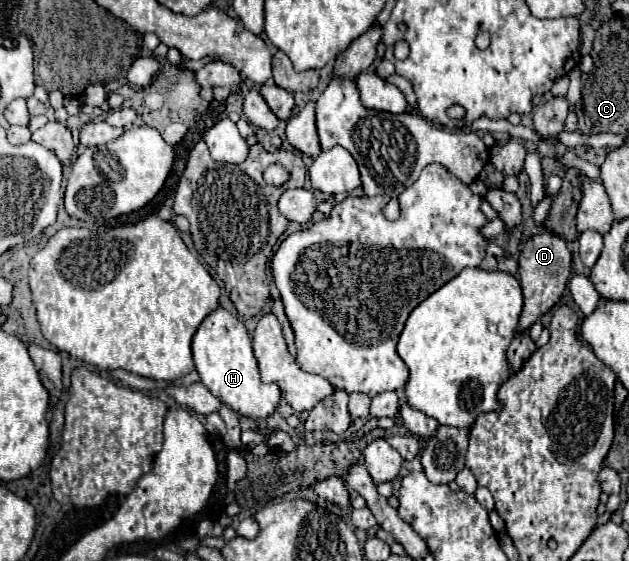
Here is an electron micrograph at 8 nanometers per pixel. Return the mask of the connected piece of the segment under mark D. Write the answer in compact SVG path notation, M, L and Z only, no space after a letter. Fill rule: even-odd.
M550 231L530 237L518 257L518 279L524 291L524 309L520 315L520 331L526 331L542 313L548 313L552 305L562 297L572 271L572 253L566 241Z

